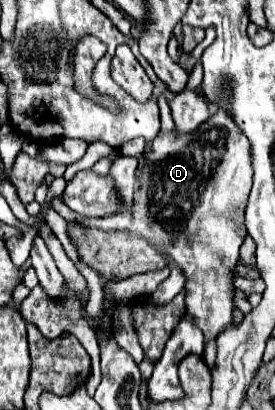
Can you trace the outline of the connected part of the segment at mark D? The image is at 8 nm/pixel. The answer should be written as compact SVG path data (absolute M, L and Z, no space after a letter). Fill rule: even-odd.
M222 110L214 112L208 122L200 124L198 130L184 136L174 136L174 132L166 136L156 136L152 140L152 148L148 152L146 168L142 170L142 186L134 194L134 208L128 214L112 214L108 218L80 218L74 210L70 210L62 199L52 200L52 208L62 214L68 222L76 222L84 228L98 230L130 230L134 234L142 234L150 244L154 244L160 252L170 254L170 258L182 268L186 276L186 312L194 318L196 326L202 328L204 338L212 342L204 344L204 360L210 368L216 364L216 336L232 322L232 268L238 260L240 244L246 236L244 228L244 206L248 200L248 190L252 186L252 150L250 142L240 128L232 122L232 114L224 114Z

